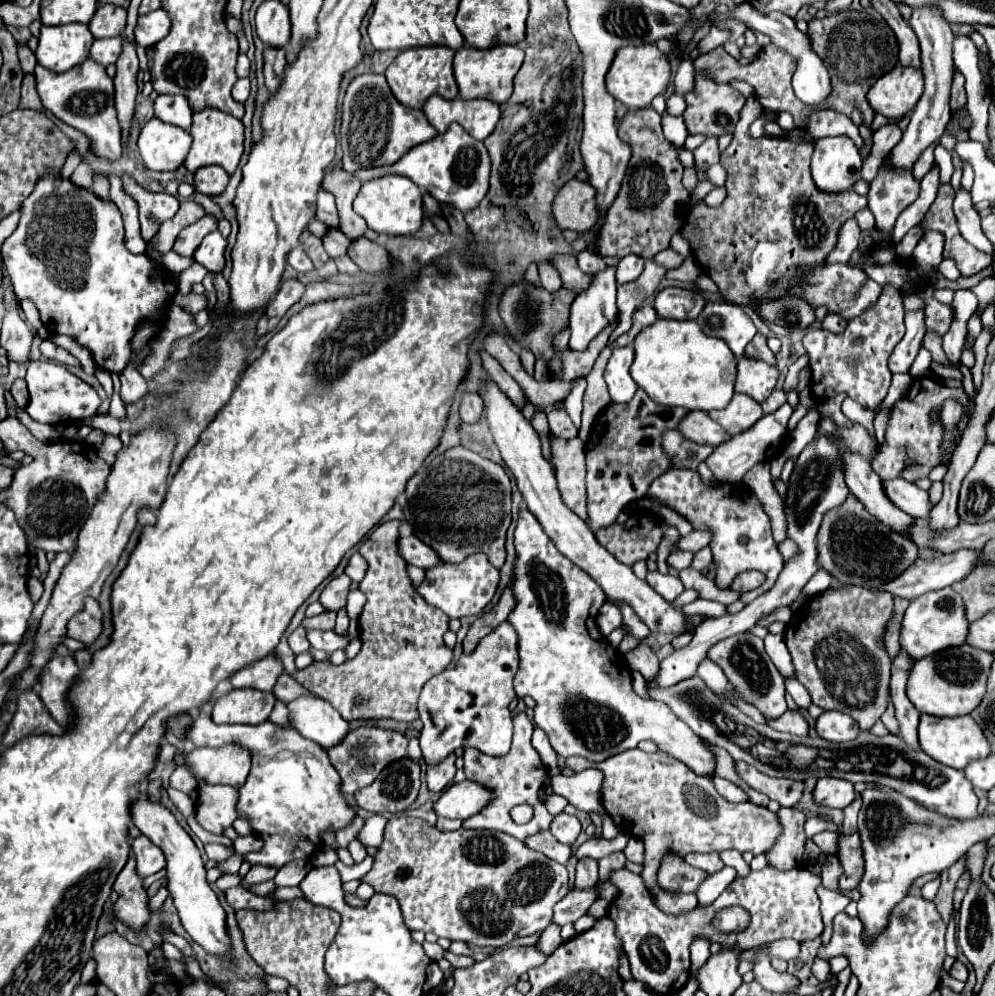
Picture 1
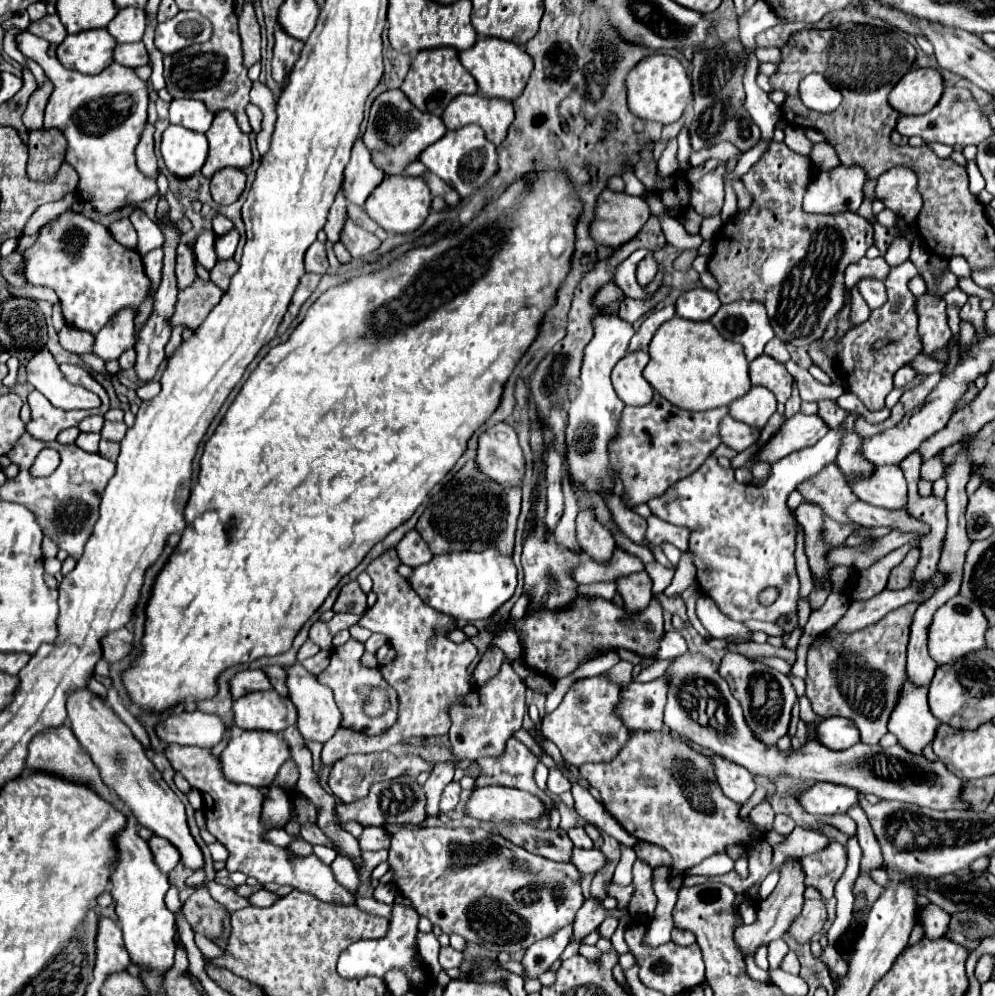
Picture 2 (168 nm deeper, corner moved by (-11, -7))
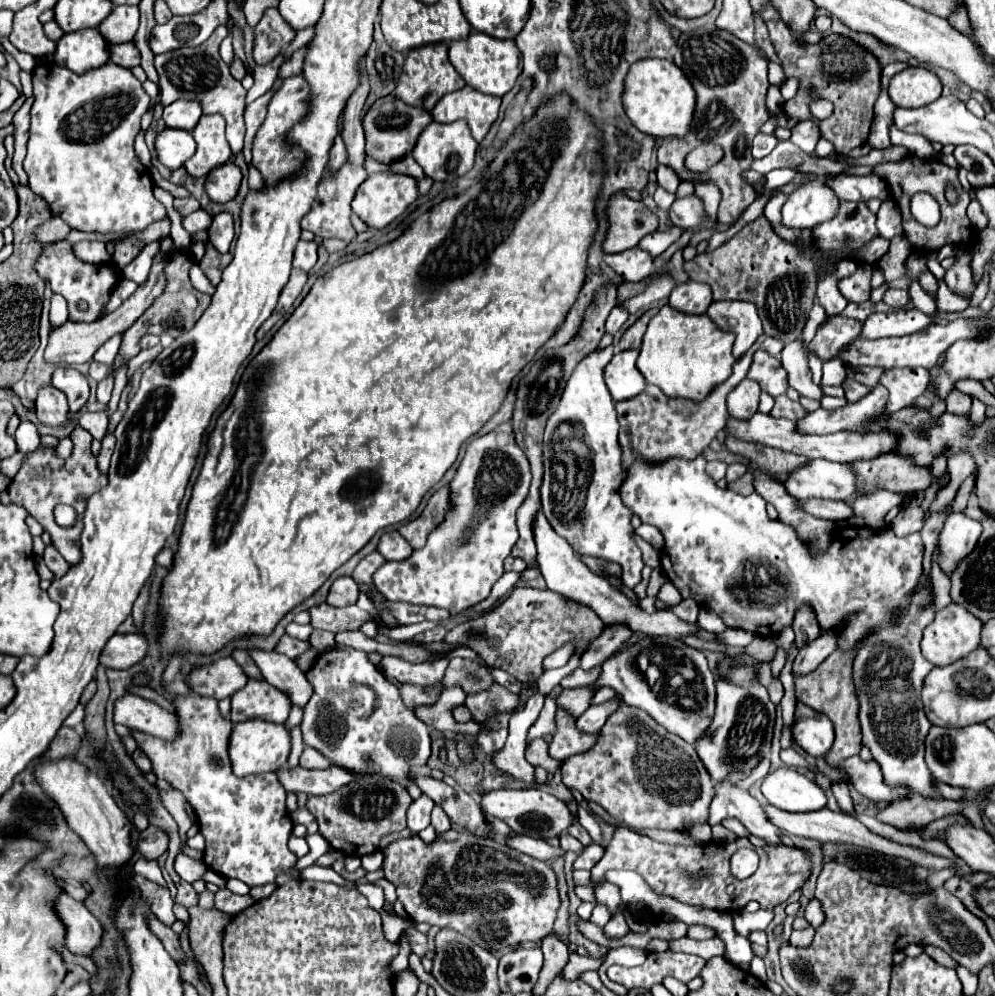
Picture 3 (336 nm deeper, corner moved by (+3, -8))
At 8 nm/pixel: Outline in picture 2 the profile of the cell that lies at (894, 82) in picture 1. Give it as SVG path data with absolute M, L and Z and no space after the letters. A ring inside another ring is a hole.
M912 69L892 89L888 101L898 113L922 115L930 111L944 91L942 75L936 69Z

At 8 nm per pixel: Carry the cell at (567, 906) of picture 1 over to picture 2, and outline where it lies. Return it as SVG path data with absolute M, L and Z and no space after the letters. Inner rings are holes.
M572 923L562 927L560 931L556 931L548 939L542 939L540 943L534 943L532 947L528 947L528 951L522 959L524 965L526 965L528 977L542 975L562 955L570 937L572 937Z

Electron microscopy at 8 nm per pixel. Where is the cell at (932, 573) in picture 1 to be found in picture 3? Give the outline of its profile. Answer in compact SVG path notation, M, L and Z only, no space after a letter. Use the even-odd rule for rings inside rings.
M822 632L820 640L814 640L814 644L808 644L798 652L792 664L794 676L806 676L814 672L832 652L836 650L836 636L830 636L830 632Z

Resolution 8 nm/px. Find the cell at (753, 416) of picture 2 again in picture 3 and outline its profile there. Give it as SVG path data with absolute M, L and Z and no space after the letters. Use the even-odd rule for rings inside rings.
M746 378L728 394L728 414L738 420L748 420L758 410L760 386L758 382Z

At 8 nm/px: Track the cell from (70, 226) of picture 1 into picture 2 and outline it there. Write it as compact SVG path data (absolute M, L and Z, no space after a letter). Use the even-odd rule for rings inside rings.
M72 209L44 225L38 231L38 241L22 253L22 259L24 277L30 285L44 285L56 291L66 325L92 335L126 307L138 315L140 305L150 297L152 281L142 267L140 253L120 245L102 223Z

